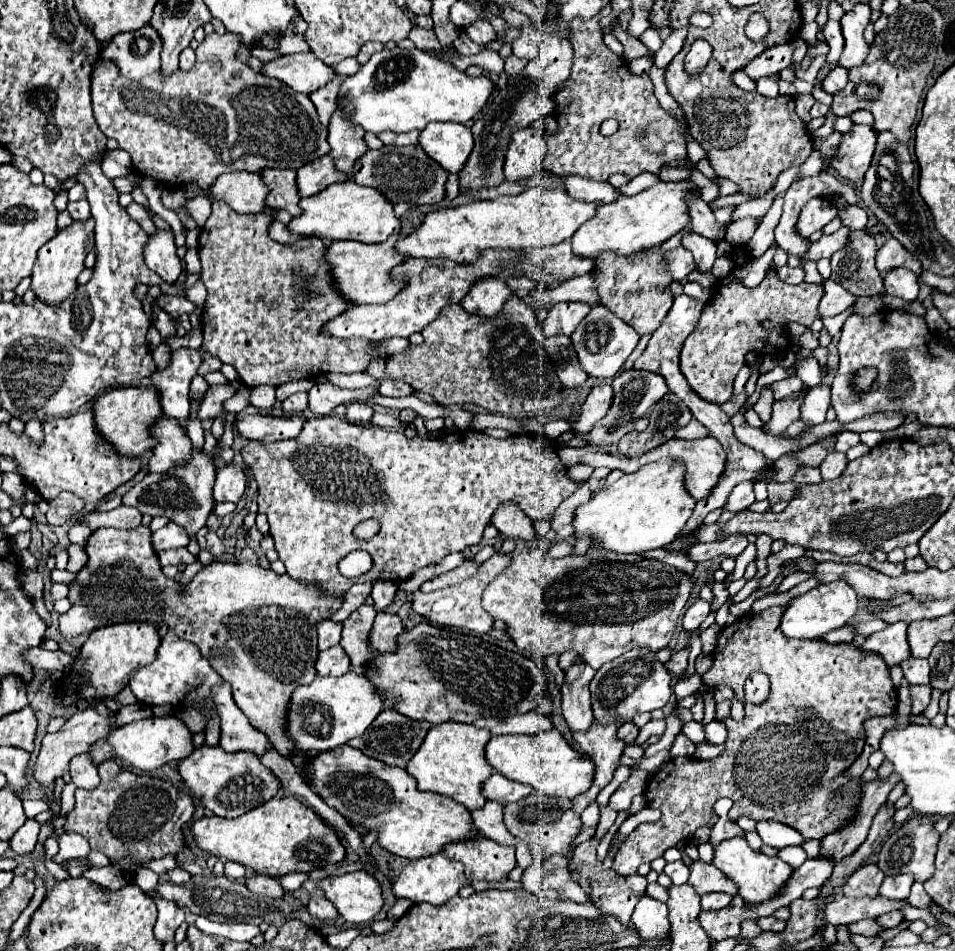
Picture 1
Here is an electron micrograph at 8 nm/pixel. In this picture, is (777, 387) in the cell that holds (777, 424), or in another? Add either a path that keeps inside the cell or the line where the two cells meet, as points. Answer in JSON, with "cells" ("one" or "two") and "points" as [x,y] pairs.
{"cells":"two","points":[[775,401],[787,398],[788,396],[795,394],[797,391],[801,390],[801,385],[803,385]]}

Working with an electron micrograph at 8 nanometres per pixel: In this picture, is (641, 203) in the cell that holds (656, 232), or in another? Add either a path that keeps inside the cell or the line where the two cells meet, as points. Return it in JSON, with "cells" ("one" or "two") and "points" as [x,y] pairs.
{"cells":"one","points":[[648,218]]}

